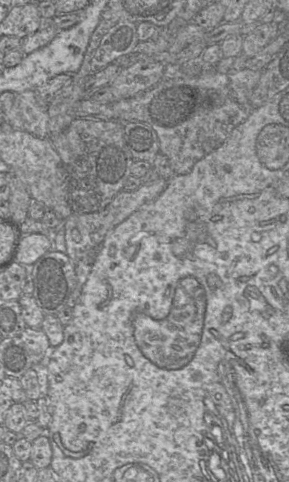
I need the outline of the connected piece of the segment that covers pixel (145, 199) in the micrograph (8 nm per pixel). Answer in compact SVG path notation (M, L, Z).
M159 178L152 183L143 183L135 191L121 190L104 209L92 213L72 213L63 221L66 254L74 265L76 287L83 287L87 281L95 259L109 233L140 207L157 199L166 190L168 182L164 178Z

